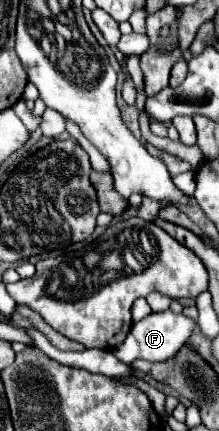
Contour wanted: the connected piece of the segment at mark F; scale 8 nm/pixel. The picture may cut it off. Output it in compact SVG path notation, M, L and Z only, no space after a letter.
M170 310L152 312L144 320L136 322L132 326L126 340L114 350L114 356L124 364L130 364L136 358L142 358L142 360L148 360L148 362L166 362L166 360L170 360L178 354L178 350L190 338L192 330L194 330L194 322L186 316L182 316L182 314L174 314Z

